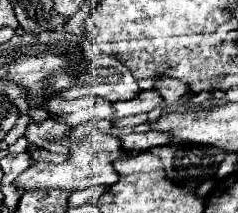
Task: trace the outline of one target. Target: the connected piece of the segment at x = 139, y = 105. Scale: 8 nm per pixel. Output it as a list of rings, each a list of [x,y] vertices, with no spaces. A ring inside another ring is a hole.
[[[141,90],[135,98],[125,100],[125,102],[113,102],[113,110],[115,110],[115,118],[123,118],[123,116],[131,116],[131,114],[139,114],[139,112],[151,112],[157,104],[161,104],[163,98],[155,92],[155,90]]]

